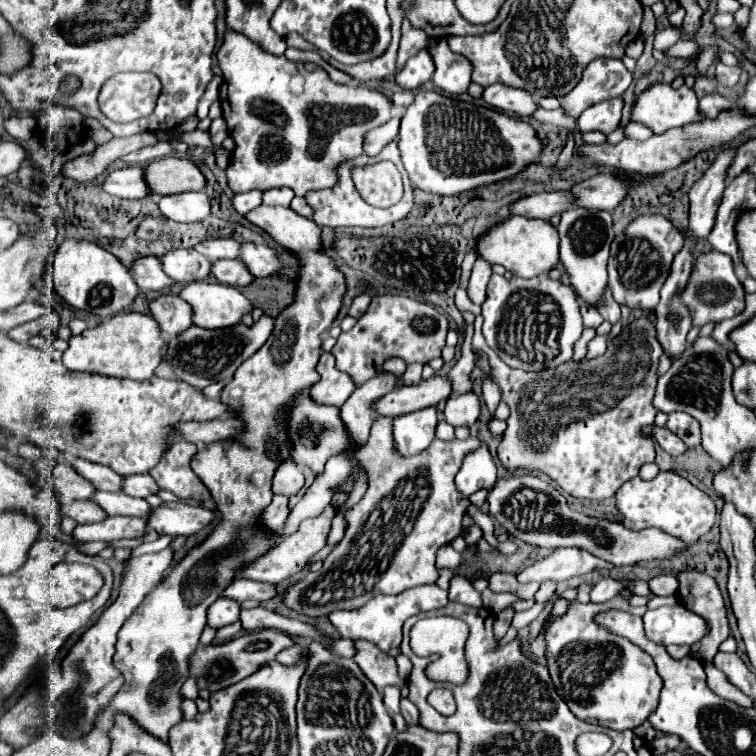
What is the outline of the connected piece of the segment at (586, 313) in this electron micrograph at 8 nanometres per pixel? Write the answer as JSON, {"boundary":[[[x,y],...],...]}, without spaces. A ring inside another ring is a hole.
{"boundary":[[[584,303],[580,307],[580,312],[583,318],[584,328],[597,328],[604,321],[599,312],[588,304]]]}

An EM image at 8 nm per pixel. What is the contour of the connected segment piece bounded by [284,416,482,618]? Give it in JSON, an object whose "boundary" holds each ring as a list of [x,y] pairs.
{"boundary":[[[378,416],[372,424],[370,438],[366,446],[360,448],[358,460],[368,472],[368,490],[364,498],[346,512],[346,532],[344,538],[336,544],[336,548],[324,558],[322,568],[318,572],[312,572],[310,576],[304,576],[302,580],[294,582],[284,592],[284,604],[308,618],[328,616],[332,610],[352,610],[366,604],[376,594],[398,594],[402,590],[432,584],[436,582],[436,550],[442,544],[452,542],[462,532],[462,516],[468,508],[468,502],[460,498],[454,476],[460,470],[460,464],[464,456],[470,450],[476,450],[482,446],[480,438],[468,438],[468,440],[434,440],[428,450],[424,450],[418,456],[402,458],[392,440],[392,420]]]}

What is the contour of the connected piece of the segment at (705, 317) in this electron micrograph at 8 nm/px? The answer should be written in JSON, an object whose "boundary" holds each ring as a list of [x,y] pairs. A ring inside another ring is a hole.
{"boundary":[[[716,250],[698,256],[694,264],[692,276],[688,280],[688,288],[684,290],[684,302],[692,312],[692,320],[698,326],[706,322],[720,322],[732,316],[738,316],[744,310],[744,286],[734,274],[734,264],[728,254],[720,254]]]}

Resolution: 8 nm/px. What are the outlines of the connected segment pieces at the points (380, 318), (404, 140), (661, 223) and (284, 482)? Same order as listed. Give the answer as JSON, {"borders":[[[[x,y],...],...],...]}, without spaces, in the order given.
{"borders":[[[[374,296],[368,310],[364,312],[364,316],[358,318],[356,326],[344,334],[340,334],[336,346],[332,348],[332,354],[336,358],[336,368],[340,372],[346,372],[356,386],[364,384],[366,380],[380,376],[378,370],[382,370],[384,360],[390,358],[402,358],[406,364],[428,364],[430,360],[438,358],[444,344],[446,344],[446,332],[448,332],[448,320],[446,316],[442,316],[432,304],[426,302],[418,302],[406,296]]],[[[420,90],[416,94],[416,100],[406,108],[404,126],[400,122],[400,144],[398,146],[402,152],[404,168],[412,184],[420,190],[442,194],[442,196],[460,194],[460,192],[466,192],[466,190],[472,190],[484,184],[498,182],[502,178],[510,178],[522,172],[528,164],[536,162],[536,158],[540,156],[540,148],[542,148],[530,122],[496,112],[492,108],[440,96],[438,92],[428,92],[428,90]]],[[[638,216],[622,236],[612,242],[608,260],[608,286],[614,300],[628,308],[654,310],[660,300],[660,288],[668,278],[668,268],[676,252],[684,246],[682,234],[664,216]]],[[[286,460],[284,464],[278,466],[274,474],[274,486],[272,486],[274,494],[292,498],[302,490],[302,486],[304,486],[304,474],[292,460]]]]}

